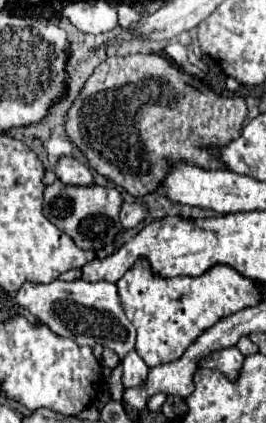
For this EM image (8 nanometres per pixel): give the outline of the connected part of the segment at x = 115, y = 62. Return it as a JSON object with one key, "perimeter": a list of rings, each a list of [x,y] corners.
{"perimeter":[[[129,55],[107,57],[95,67],[73,107],[67,111],[65,129],[99,175],[123,187],[131,197],[145,197],[157,191],[169,169],[179,163],[195,165],[205,171],[227,169],[219,159],[219,149],[239,137],[245,115],[247,105],[243,97],[217,95],[197,77],[177,69],[161,55]]]}

